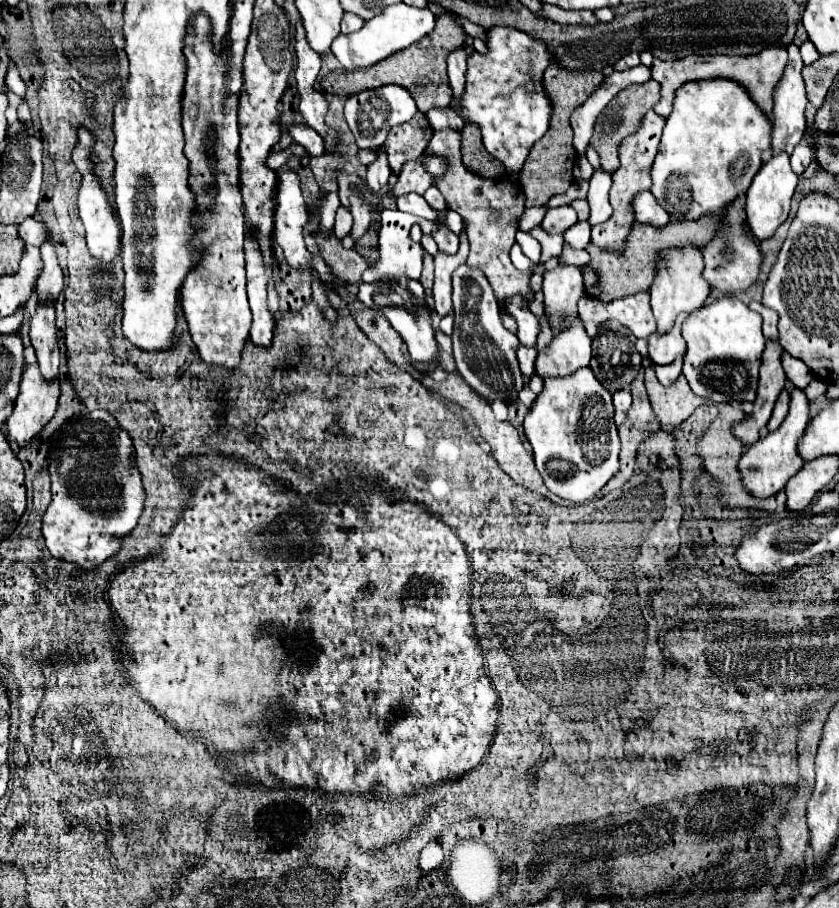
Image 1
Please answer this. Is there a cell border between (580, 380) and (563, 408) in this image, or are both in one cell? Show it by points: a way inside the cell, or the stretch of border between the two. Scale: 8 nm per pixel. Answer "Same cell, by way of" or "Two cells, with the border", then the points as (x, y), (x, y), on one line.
Same cell, by way of (561, 391)

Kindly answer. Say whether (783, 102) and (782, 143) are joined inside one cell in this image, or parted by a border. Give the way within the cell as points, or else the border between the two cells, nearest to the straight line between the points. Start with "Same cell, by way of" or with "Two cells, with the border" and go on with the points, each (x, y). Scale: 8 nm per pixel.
Same cell, by way of (782, 123)

